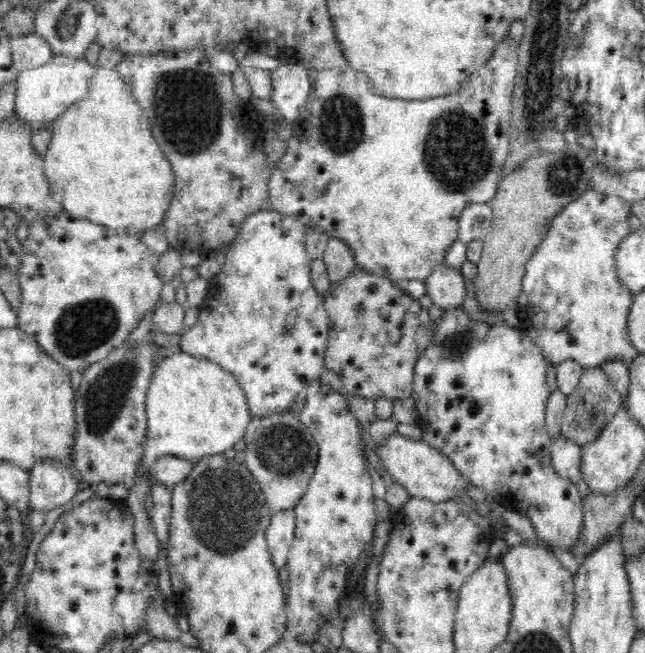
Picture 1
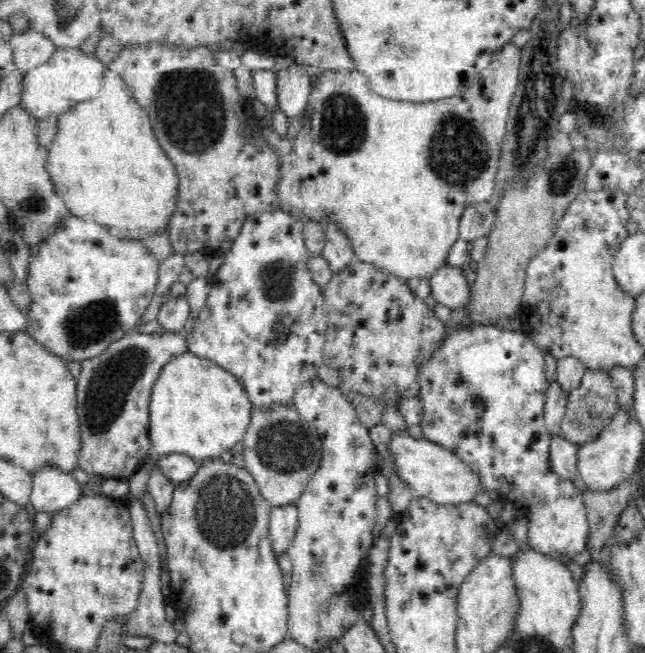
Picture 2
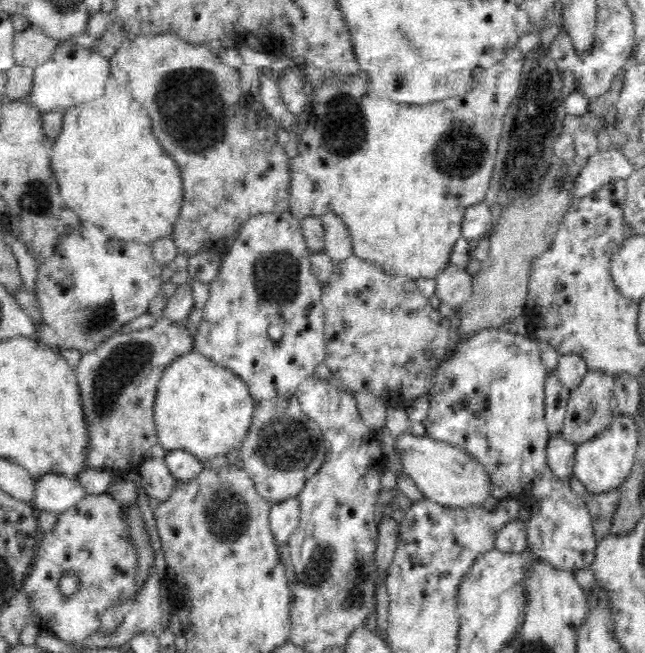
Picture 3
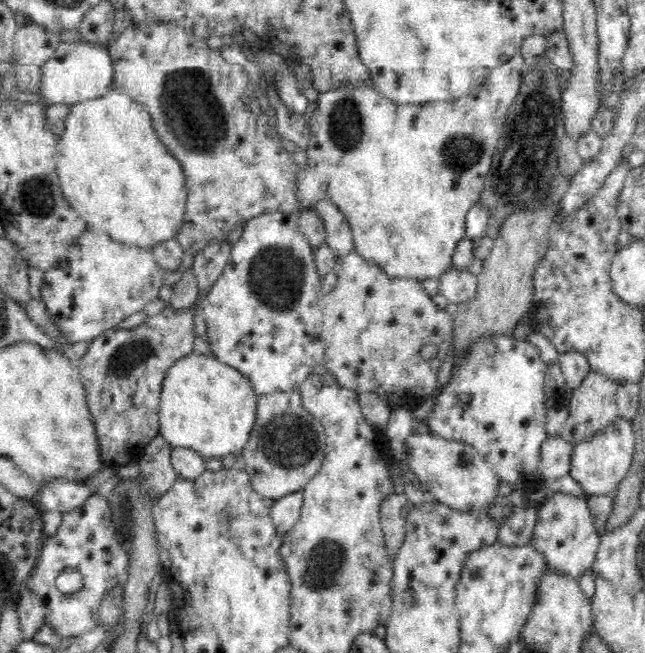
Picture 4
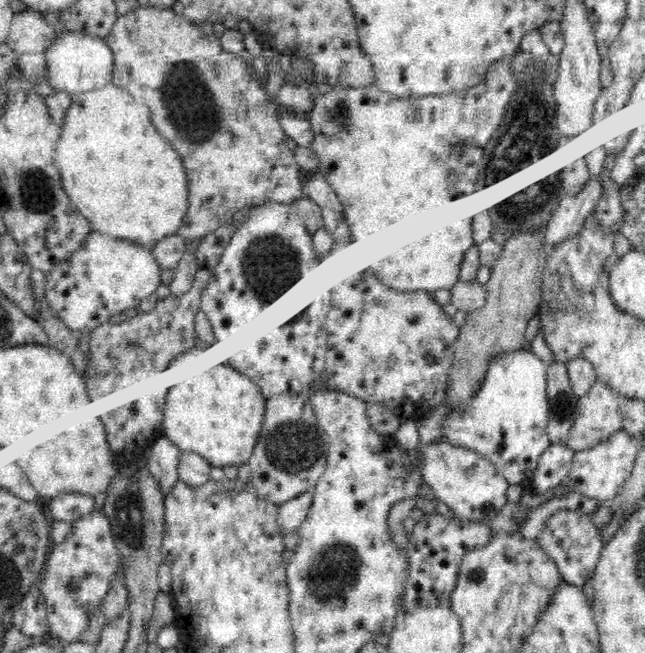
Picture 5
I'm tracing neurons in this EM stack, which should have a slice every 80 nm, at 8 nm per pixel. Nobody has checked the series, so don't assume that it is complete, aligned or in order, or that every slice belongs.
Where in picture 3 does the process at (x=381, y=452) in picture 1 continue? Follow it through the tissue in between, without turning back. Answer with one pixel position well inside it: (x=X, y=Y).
(x=444, y=473)

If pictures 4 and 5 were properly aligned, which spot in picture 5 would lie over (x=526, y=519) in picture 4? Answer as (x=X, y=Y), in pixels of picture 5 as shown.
(x=528, y=524)

